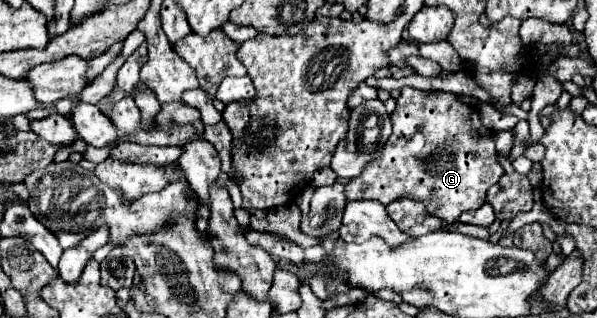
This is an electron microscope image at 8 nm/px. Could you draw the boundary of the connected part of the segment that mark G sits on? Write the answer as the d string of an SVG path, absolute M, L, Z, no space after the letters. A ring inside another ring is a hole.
M404 88L396 100L396 110L392 112L392 134L382 146L382 152L366 164L364 172L346 184L346 200L378 200L382 206L398 198L412 198L426 206L430 214L442 218L444 222L456 222L466 210L478 210L484 204L486 192L494 186L504 168L496 160L496 148L492 142L492 132L482 126L478 110L470 104L460 102L448 92L422 92L414 88Z

